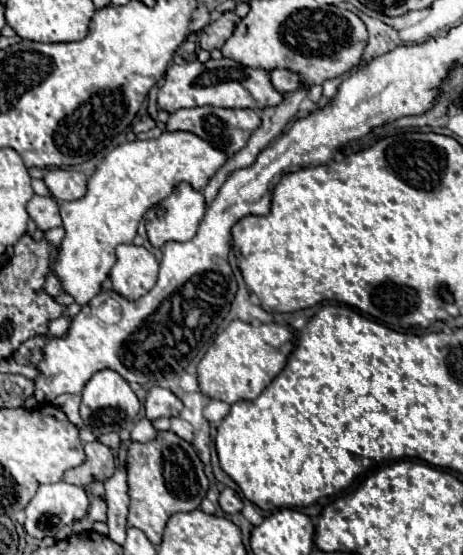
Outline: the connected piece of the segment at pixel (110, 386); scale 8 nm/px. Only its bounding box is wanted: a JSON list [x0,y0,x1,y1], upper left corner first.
[81,370,141,434]

